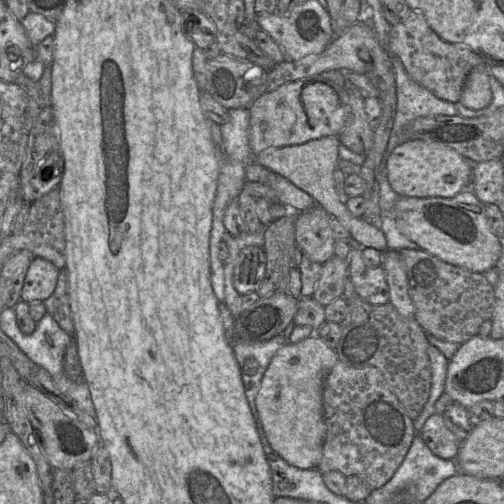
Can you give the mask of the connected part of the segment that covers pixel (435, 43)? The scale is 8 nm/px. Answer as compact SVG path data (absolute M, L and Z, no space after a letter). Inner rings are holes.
M409 9L406 18L391 26L389 50L403 64L409 77L438 98L457 103L471 71L484 59L466 46L454 45L441 39L428 25L424 15Z

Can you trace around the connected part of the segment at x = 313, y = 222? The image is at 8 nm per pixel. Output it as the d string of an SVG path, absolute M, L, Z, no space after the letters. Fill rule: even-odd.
M313 207L298 213L295 221L295 241L298 248L311 260L324 264L334 255L336 239L331 227L332 216L322 207Z

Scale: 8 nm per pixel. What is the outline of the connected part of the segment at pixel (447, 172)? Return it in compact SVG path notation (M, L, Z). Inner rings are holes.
M409 140L386 155L385 166L388 181L398 196L450 198L470 188L474 163L450 147L422 140Z

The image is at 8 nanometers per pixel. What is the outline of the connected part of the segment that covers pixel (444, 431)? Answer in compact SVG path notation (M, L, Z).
M442 414L430 416L417 434L422 437L428 448L442 459L455 459L462 444L447 427Z

